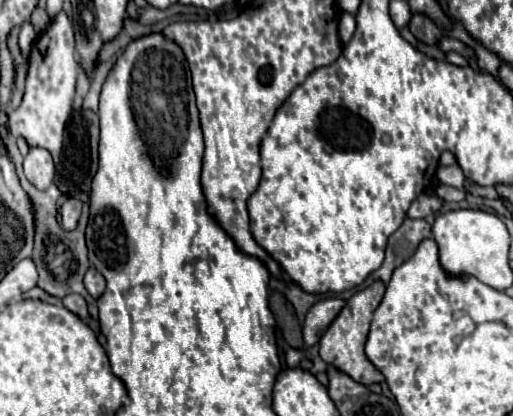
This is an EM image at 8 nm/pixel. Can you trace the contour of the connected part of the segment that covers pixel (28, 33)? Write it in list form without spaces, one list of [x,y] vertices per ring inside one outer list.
[[[23,22],[23,24],[21,24],[21,32],[19,32],[18,36],[18,44],[21,46],[21,50],[23,50],[25,60],[28,60],[32,46],[37,38],[38,35],[35,30],[33,30],[31,22]]]

